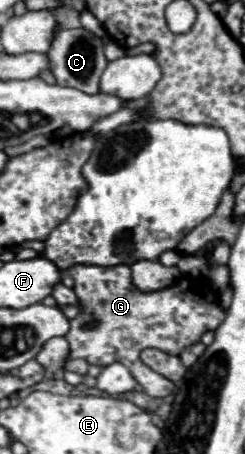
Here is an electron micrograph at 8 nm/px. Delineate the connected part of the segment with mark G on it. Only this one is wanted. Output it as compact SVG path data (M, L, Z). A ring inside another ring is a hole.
M75 264L69 268L69 274L75 280L73 290L77 292L81 306L79 314L69 322L71 328L65 334L69 342L69 358L83 358L97 366L121 362L129 368L143 390L155 398L169 396L175 386L171 380L163 378L141 362L141 350L157 348L177 356L183 348L197 344L205 332L217 330L225 318L225 310L219 304L217 294L209 290L211 298L207 298L205 292L199 290L189 278L181 278L177 284L157 292L141 292L133 286L131 270L125 264L117 264L117 268ZM91 320L95 320L97 326L85 328L85 324Z

